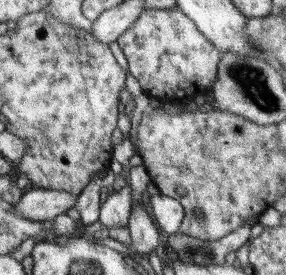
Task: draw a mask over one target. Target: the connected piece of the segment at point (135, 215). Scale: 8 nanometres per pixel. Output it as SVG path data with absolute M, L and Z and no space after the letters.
M135 205L131 209L127 227L129 227L129 237L131 237L131 249L139 257L147 257L149 253L155 253L161 233L157 233L157 227L151 223L143 205Z

